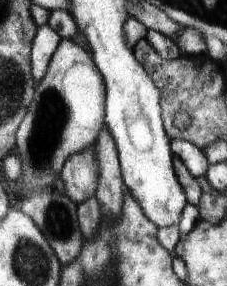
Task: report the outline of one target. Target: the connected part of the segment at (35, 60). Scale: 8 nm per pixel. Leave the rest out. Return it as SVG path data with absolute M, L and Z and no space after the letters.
M47 22L39 27L32 46L32 73L36 86L46 74L52 55L56 52L62 39Z

